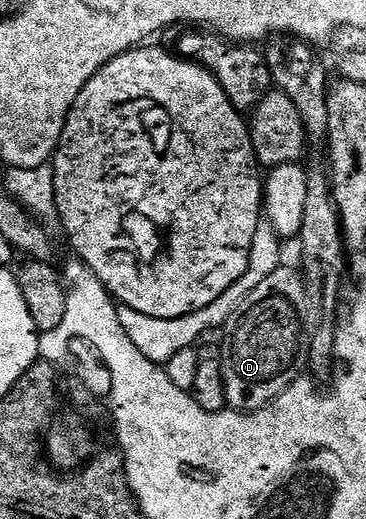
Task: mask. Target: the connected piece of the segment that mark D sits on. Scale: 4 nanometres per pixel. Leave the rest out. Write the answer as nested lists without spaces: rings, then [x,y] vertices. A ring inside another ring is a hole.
[[[259,225],[256,237],[252,237],[248,269],[244,269],[244,277],[240,277],[232,289],[220,293],[212,305],[175,319],[148,317],[144,313],[136,313],[136,309],[131,307],[119,306],[118,316],[120,325],[124,325],[124,333],[132,337],[132,345],[136,345],[144,357],[164,365],[176,357],[180,349],[195,346],[205,331],[214,331],[227,322],[226,340],[220,343],[227,408],[248,412],[267,407],[307,370],[309,357],[310,338],[304,321],[304,289],[298,287],[296,273],[289,266],[274,271],[282,259],[282,246],[283,240],[271,227]]]

